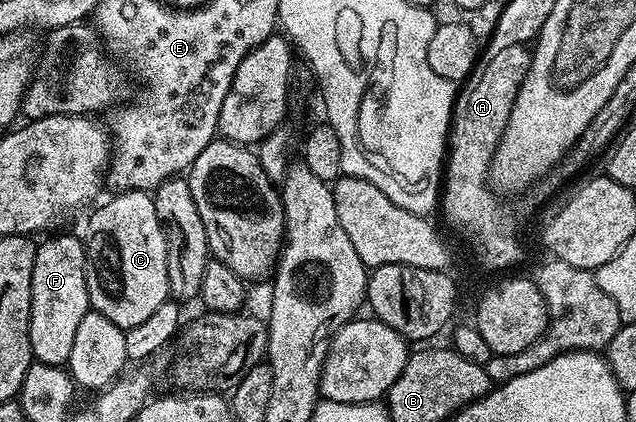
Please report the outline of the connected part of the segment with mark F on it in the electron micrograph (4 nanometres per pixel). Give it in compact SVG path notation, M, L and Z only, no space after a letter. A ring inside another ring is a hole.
M78 236L51 237L48 241L38 242L31 276L31 322L29 323L31 356L38 364L60 367L67 364L69 351L73 351L73 339L77 335L77 327L91 309L91 300L87 294L86 263L87 256L83 250L83 242Z

